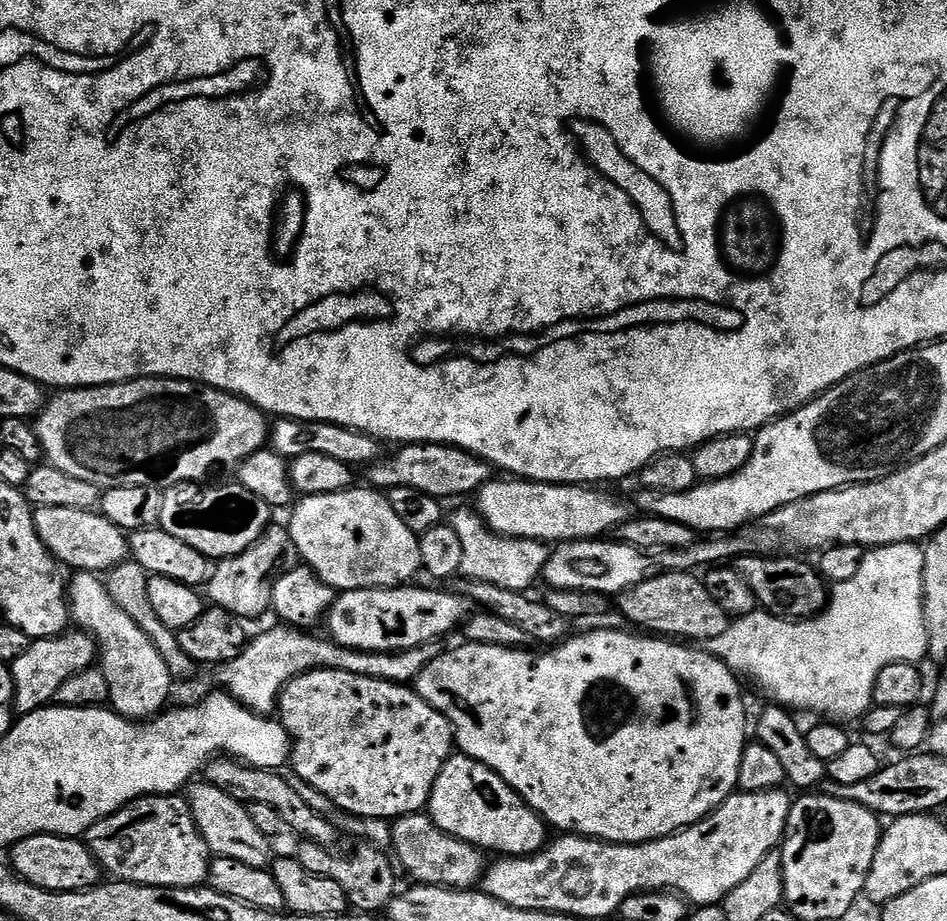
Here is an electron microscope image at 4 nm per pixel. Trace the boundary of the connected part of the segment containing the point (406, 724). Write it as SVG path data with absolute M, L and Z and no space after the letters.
M322 668L318 672L307 672L301 676L294 677L286 687L280 691L278 701L278 719L288 732L288 737L292 739L292 754L290 757L290 768L293 768L310 787L313 793L330 798L339 811L354 816L364 816L366 819L384 819L395 821L397 816L410 816L427 809L428 799L432 793L434 782L442 770L442 766L448 757L454 752L454 733L452 723L443 716L434 706L430 706L411 687L403 684L391 684L378 678L370 678L362 674L350 674L342 670L330 670Z

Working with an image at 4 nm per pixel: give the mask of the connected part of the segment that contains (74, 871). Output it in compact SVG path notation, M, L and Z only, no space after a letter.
M31 836L13 844L11 867L21 880L46 892L85 892L102 880L102 869L83 839L70 836Z

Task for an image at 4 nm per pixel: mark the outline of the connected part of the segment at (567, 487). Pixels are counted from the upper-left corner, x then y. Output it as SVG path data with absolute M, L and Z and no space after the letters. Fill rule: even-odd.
M493 478L488 481L488 483L481 486L480 491L475 493L474 503L475 511L479 514L482 519L488 523L488 529L491 532L497 532L499 536L513 536L518 540L539 540L549 546L559 545L561 542L567 542L570 540L595 540L597 538L603 537L611 528L619 529L621 525L629 519L628 508L624 504L619 504L612 496L607 496L604 492L596 492L595 487L592 486L581 486L579 484L538 484L531 480L521 480L519 478L504 478L508 480L499 480L499 478Z

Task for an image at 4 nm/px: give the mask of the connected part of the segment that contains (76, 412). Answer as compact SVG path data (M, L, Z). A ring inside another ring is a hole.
M149 378L146 380L127 380L125 384L107 384L101 388L70 388L60 390L56 396L47 401L34 420L37 439L40 440L40 451L46 457L47 463L53 468L70 474L70 478L82 478L82 482L90 482L102 490L118 486L146 486L147 488L172 488L176 484L190 484L205 479L207 472L215 470L219 464L239 465L247 456L253 456L261 451L270 440L270 420L260 409L248 403L240 396L231 392L220 392L216 388L205 388L199 384L191 384L188 380L165 380Z

